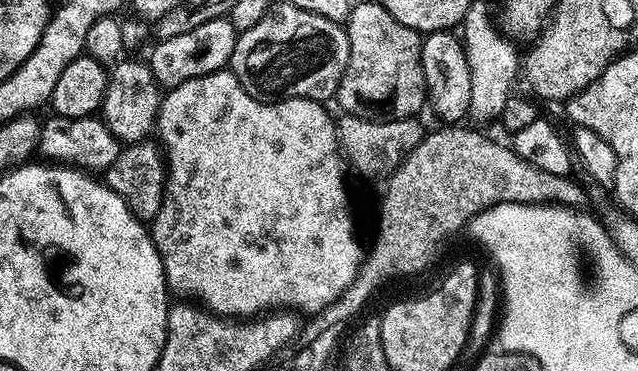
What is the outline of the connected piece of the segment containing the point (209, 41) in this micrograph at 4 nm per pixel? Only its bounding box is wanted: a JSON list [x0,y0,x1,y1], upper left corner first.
[147,18,238,89]

